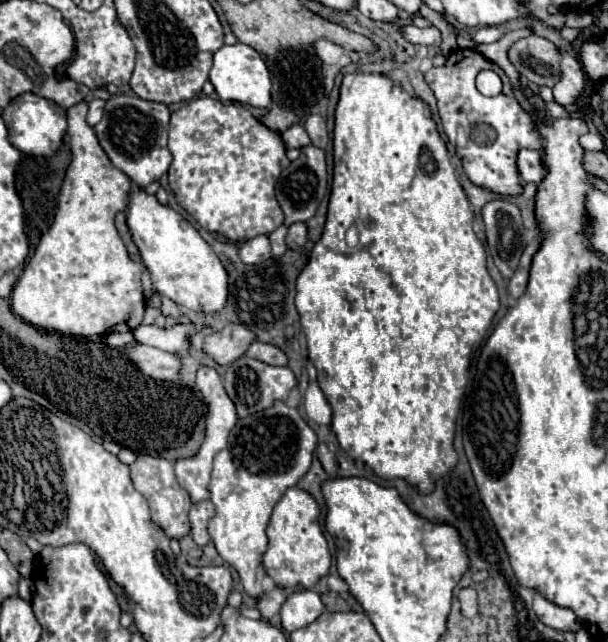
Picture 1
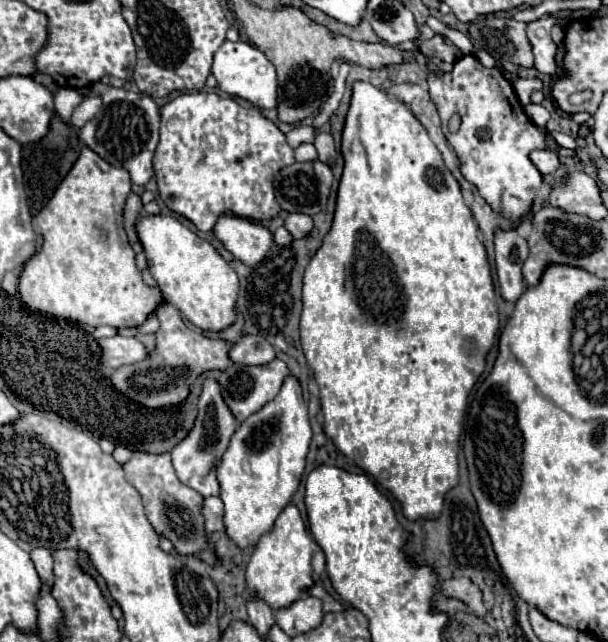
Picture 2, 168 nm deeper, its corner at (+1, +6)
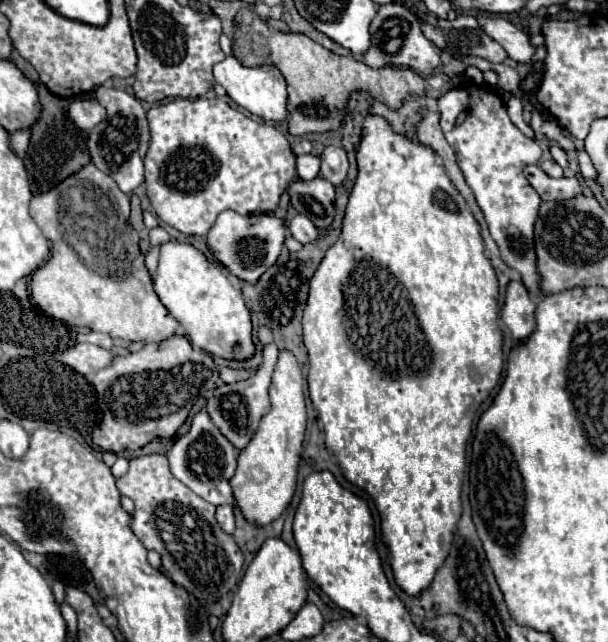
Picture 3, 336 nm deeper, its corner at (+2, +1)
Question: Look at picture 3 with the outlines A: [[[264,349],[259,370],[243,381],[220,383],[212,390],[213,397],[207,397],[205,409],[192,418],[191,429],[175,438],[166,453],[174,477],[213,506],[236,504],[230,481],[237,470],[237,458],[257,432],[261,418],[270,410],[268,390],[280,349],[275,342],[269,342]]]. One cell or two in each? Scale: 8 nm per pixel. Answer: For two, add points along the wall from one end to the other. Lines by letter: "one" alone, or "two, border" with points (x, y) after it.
A: two, border (205, 408), (213, 424), (239, 452)

